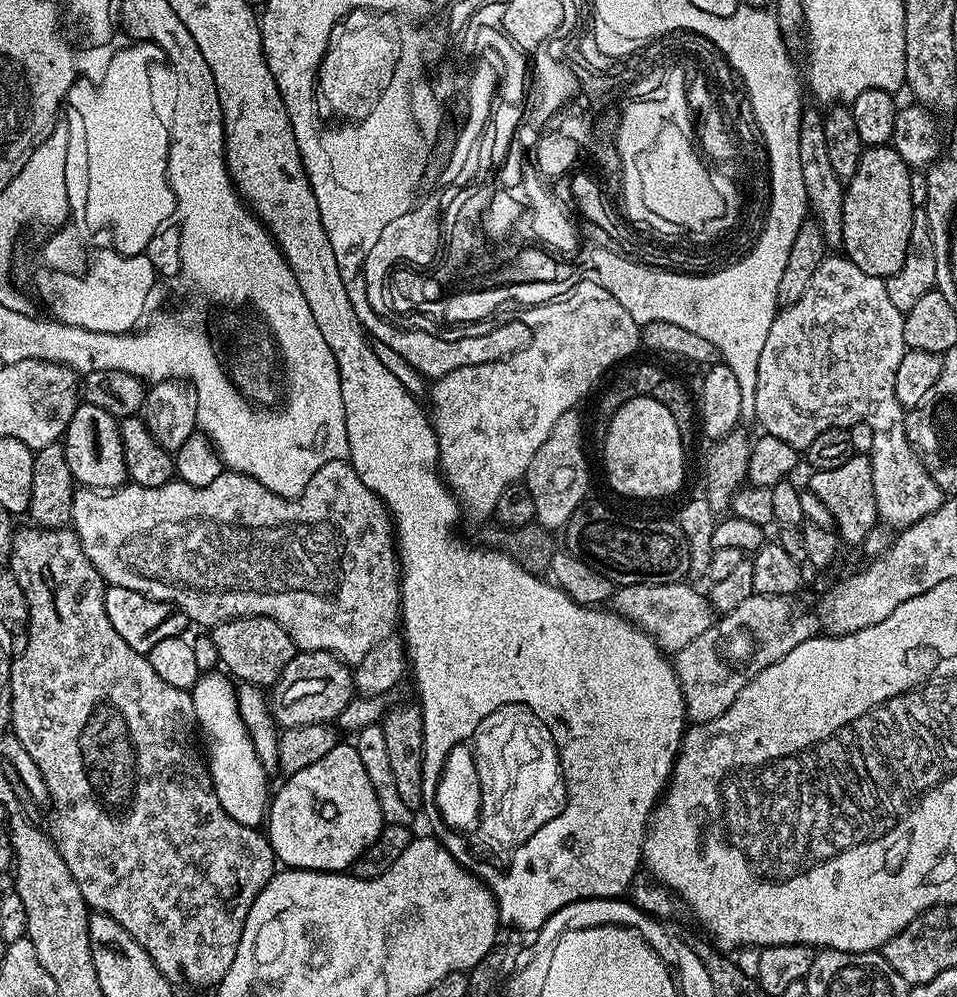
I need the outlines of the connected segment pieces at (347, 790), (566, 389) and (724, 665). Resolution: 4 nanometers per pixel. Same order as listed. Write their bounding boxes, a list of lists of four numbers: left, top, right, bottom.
[[266,742,385,872],[430,287,641,520],[674,594,817,724]]

